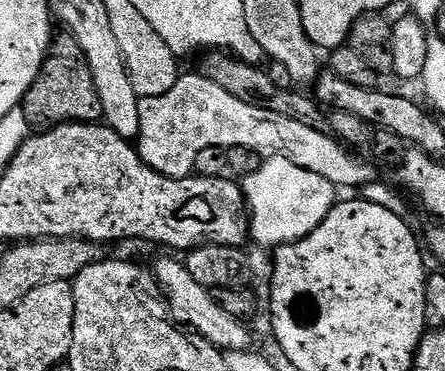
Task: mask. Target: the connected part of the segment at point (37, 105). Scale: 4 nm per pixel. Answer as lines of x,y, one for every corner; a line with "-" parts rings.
54,33
49,55
19,108
23,116
27,116
27,124
33,132
54,130
64,122
97,124
102,121
103,104
99,100
99,92
95,92
95,76
91,76
91,64
87,64
87,56
73,34

